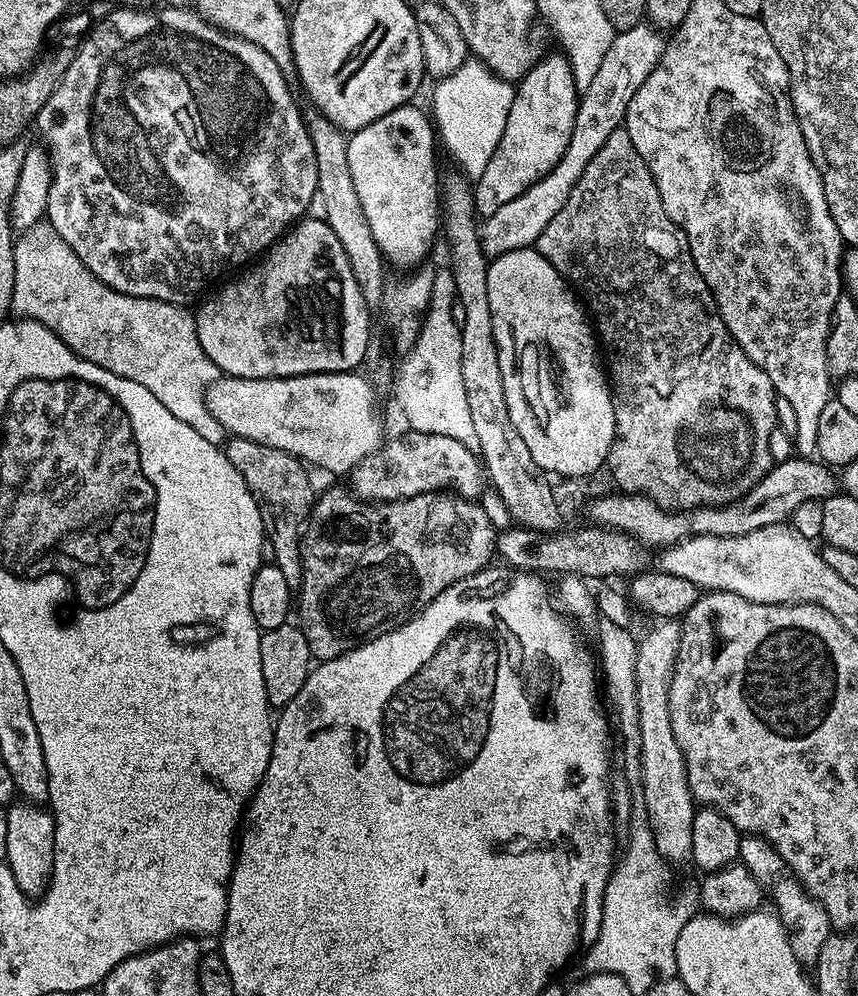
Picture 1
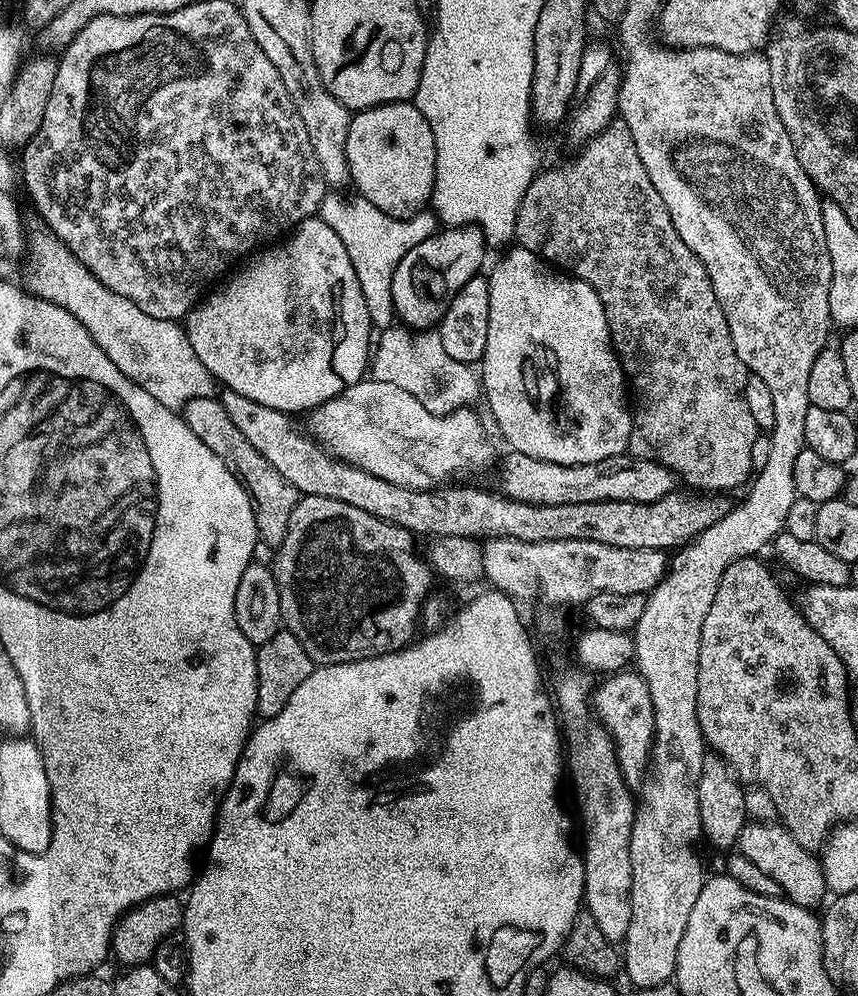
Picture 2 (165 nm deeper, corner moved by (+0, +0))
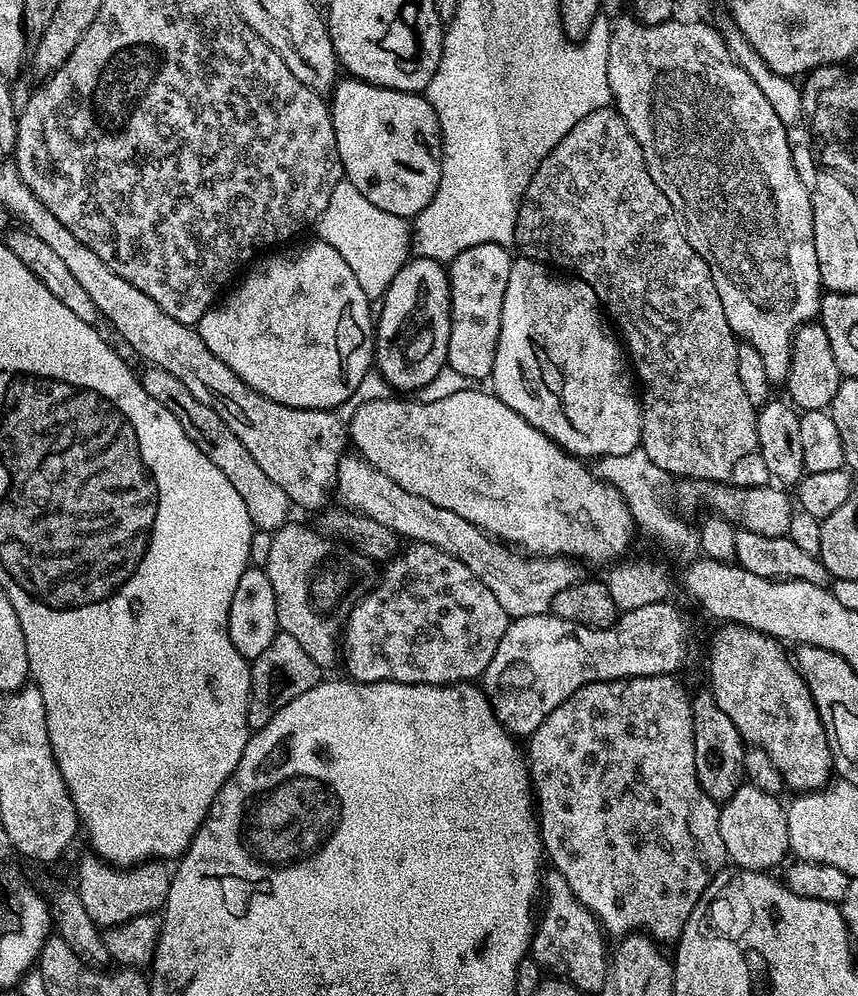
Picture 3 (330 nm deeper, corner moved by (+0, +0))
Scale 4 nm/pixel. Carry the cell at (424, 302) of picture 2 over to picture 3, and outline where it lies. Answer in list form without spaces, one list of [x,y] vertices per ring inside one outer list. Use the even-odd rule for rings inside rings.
[[[409,259],[394,274],[394,282],[390,282],[380,306],[375,329],[375,367],[392,390],[400,394],[415,393],[448,363],[452,307],[447,267],[439,260]]]

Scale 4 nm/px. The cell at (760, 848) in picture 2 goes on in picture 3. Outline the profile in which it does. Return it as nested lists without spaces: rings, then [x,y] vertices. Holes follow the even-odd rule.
[[[747,782],[741,784],[732,797],[721,805],[719,834],[729,861],[752,871],[771,871],[789,855],[789,824],[787,809],[777,795],[762,792]]]

